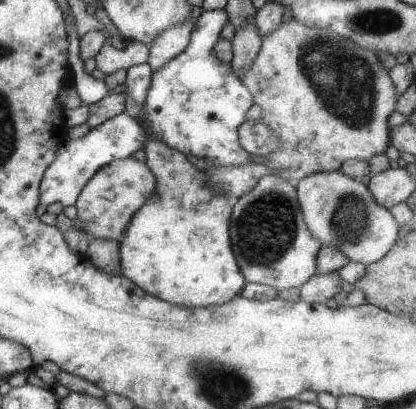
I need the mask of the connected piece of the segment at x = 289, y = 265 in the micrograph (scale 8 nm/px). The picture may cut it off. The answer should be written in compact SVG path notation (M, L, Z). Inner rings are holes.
M278 175L260 178L252 191L238 198L230 215L230 245L247 282L266 284L277 291L299 288L316 274L316 257L322 247L306 227L295 184Z

